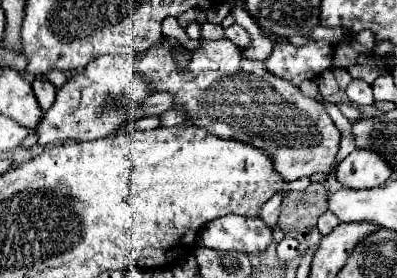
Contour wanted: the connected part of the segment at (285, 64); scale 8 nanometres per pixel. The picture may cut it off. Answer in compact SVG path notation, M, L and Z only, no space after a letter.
M317 40L307 42L303 46L293 46L289 42L277 42L273 46L273 52L267 56L265 70L273 76L279 76L293 86L299 86L299 82L307 78L315 78L323 70L331 68L335 44Z

